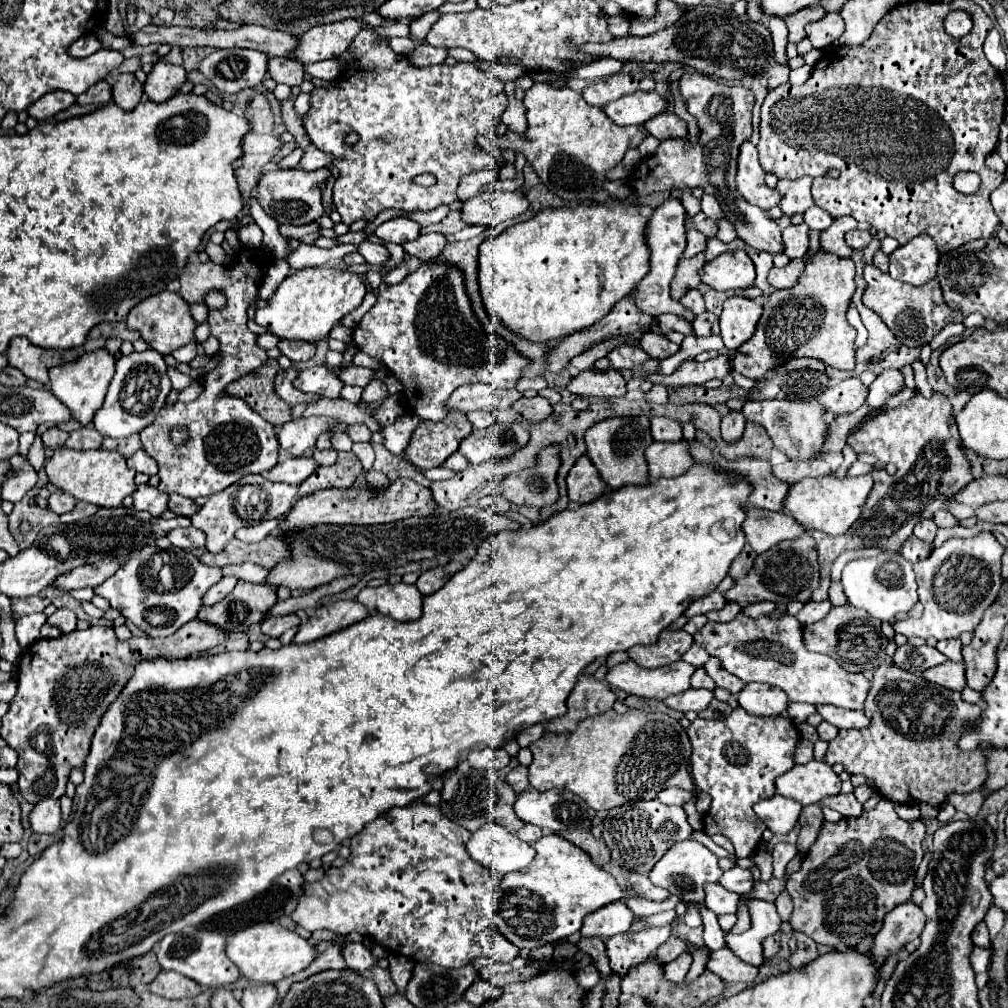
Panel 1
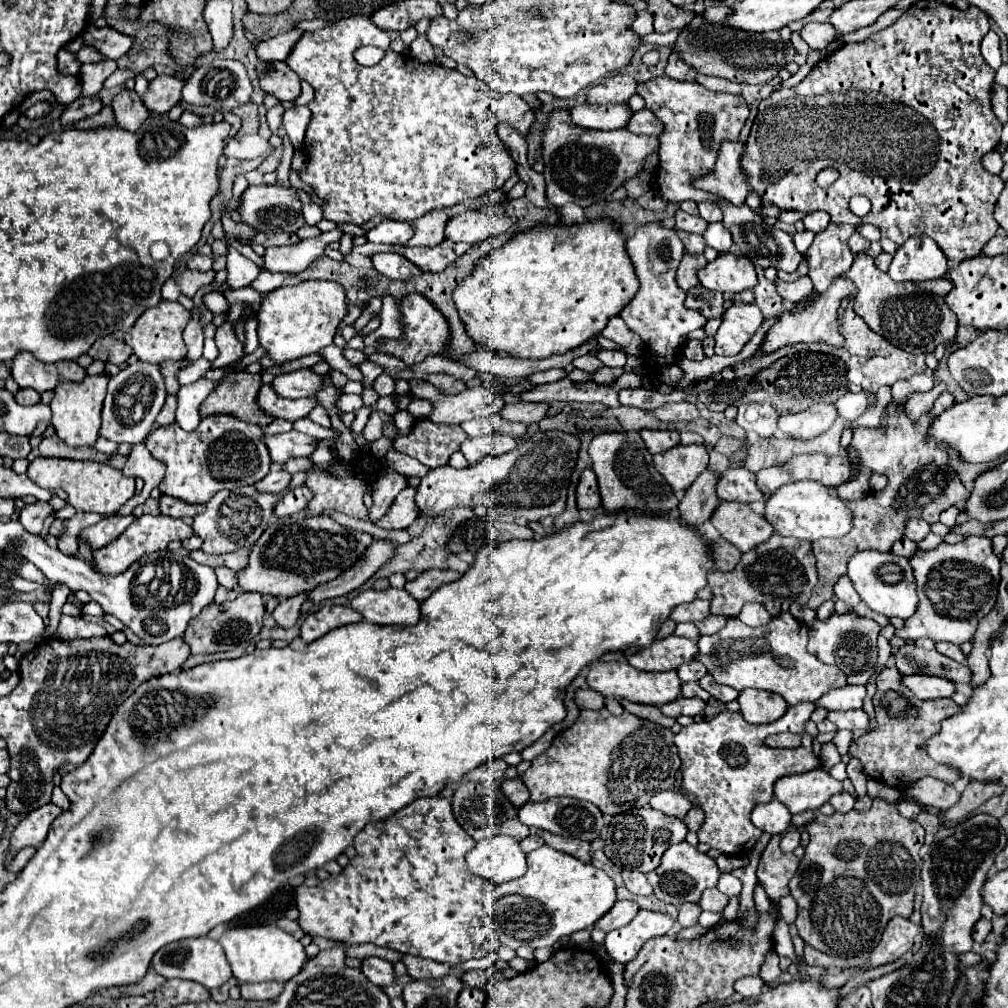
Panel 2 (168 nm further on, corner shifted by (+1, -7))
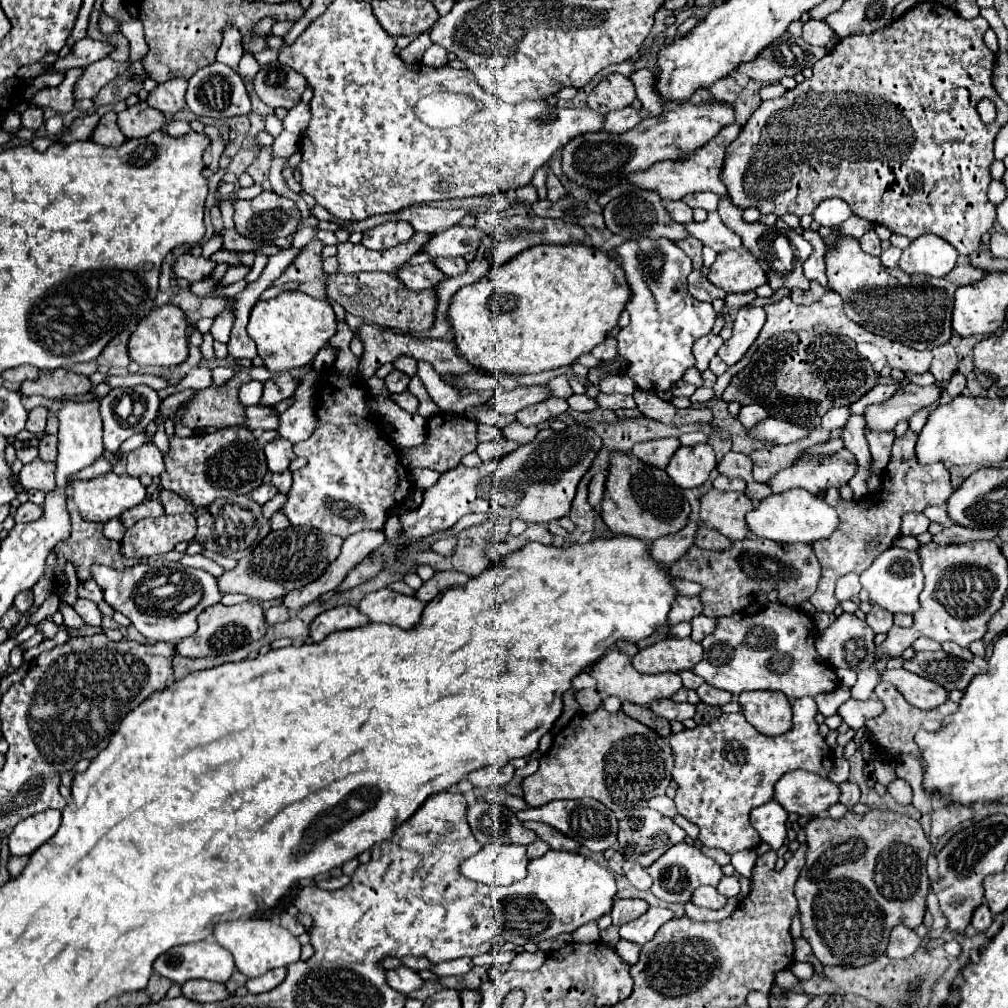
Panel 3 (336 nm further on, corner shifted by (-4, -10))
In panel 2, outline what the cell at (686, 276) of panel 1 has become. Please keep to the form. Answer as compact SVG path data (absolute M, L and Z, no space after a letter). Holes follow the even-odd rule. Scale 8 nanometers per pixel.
M684 253L684 259L678 267L678 275L676 275L676 281L680 285L682 291L688 291L692 287L698 285L698 277L696 273L706 265L706 257L704 255L690 255L690 253Z

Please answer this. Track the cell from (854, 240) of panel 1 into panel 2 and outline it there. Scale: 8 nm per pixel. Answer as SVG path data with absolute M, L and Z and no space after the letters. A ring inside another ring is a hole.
M854 233L854 235L850 237L850 241L848 241L848 247L850 247L850 251L852 251L854 255L858 255L858 253L866 253L868 247L870 247L870 241L864 239L860 233Z

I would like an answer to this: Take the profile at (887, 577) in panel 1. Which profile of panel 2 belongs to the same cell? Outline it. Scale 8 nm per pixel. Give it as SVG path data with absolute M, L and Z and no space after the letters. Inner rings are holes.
M858 551L848 561L848 577L860 599L872 611L900 619L908 619L914 615L918 595L916 595L916 581L912 575L912 567L906 557L894 553L880 553L880 551Z

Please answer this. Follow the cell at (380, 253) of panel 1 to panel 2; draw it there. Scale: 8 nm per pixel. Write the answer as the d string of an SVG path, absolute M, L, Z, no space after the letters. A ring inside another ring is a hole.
M376 253L376 255L372 255L372 265L382 275L386 275L390 279L400 279L400 281L422 273L420 267L412 265L408 259L396 255L396 253Z

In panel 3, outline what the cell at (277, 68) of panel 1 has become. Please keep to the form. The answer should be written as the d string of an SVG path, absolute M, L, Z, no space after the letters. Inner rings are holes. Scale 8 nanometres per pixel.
M271 62L261 66L253 80L257 96L271 108L291 110L301 102L301 94L307 88L307 82L299 72L287 68L279 62Z

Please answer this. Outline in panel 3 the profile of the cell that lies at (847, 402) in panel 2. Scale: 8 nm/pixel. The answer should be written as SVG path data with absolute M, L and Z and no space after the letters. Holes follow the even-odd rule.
M831 408L823 418L821 418L821 426L823 428L829 428L829 430L835 430L835 428L843 428L849 420L849 408Z

